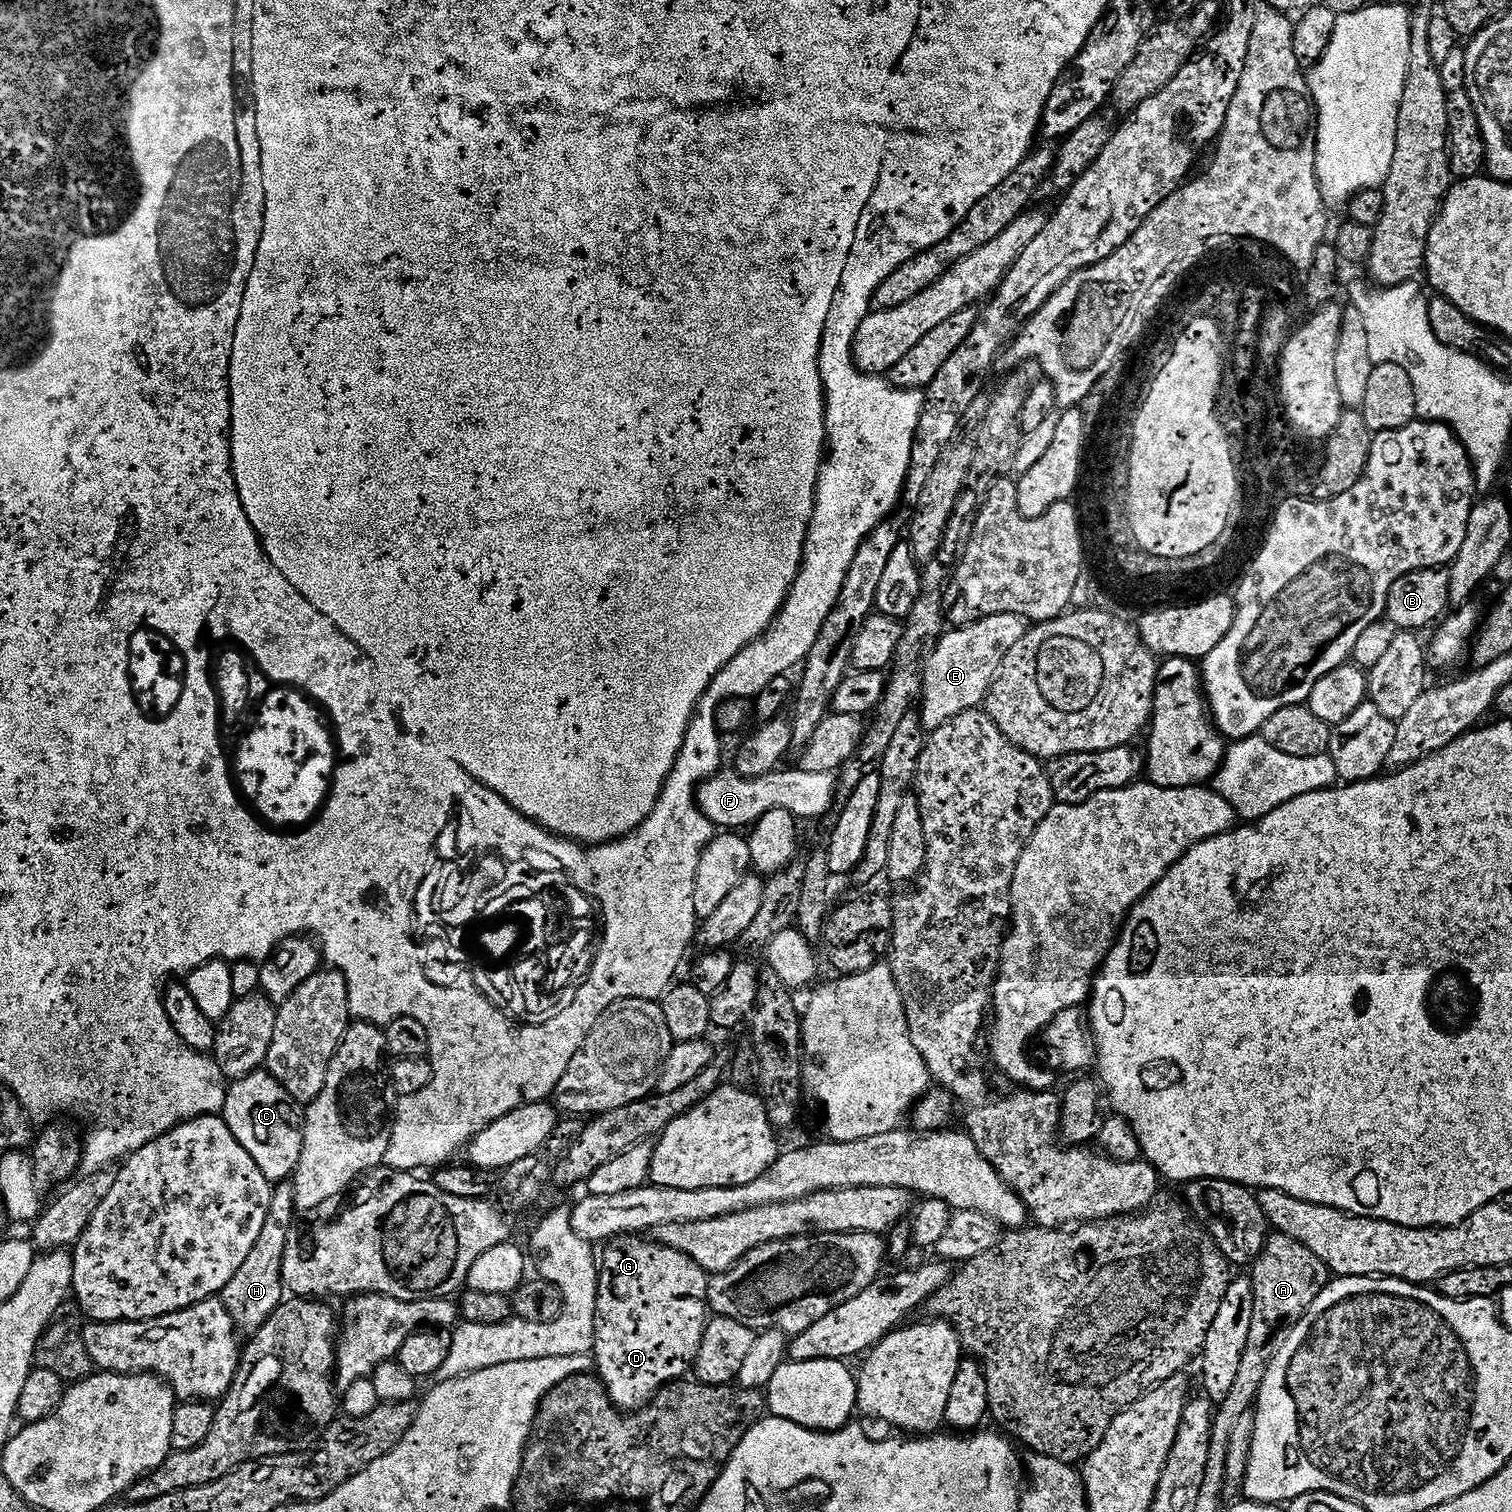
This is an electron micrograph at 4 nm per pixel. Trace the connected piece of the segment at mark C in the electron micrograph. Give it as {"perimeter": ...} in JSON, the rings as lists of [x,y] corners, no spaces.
{"perimeter":[[[257,1070],[249,1076],[243,1076],[228,1088],[222,1119],[230,1126],[230,1134],[234,1134],[234,1138],[246,1146],[246,1154],[258,1162],[269,1182],[287,1181],[295,1173],[300,1161],[304,1133],[301,1113],[299,1116],[296,1111],[296,1101],[267,1070]]]}

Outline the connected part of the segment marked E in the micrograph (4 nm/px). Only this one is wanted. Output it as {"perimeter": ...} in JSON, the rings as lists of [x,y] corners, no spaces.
{"perimeter":[[[1014,614],[984,616],[981,620],[974,621],[973,624],[956,626],[945,631],[937,643],[937,648],[930,654],[930,660],[925,664],[923,695],[918,701],[918,715],[920,723],[924,725],[925,729],[938,729],[946,722],[953,720],[958,714],[979,709],[988,699],[992,682],[1000,673],[1000,667],[1010,650],[1010,646],[1014,646],[1014,642],[1021,640],[1025,631],[1026,621],[1024,617]]]}

